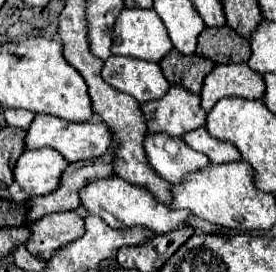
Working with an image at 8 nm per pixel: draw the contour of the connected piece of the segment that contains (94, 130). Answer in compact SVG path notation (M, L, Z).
M36 115L30 129L26 131L26 149L50 147L56 149L68 163L100 157L112 145L112 133L102 121L86 121L86 123L70 123L66 119L54 115Z

